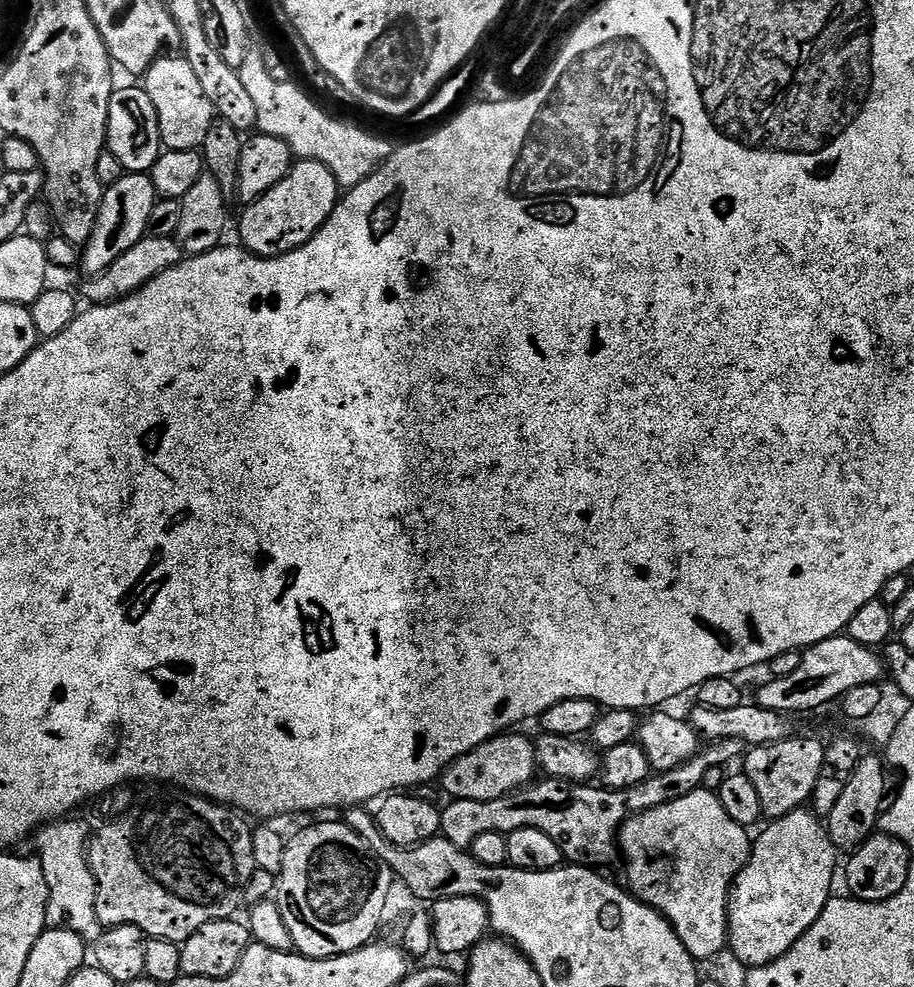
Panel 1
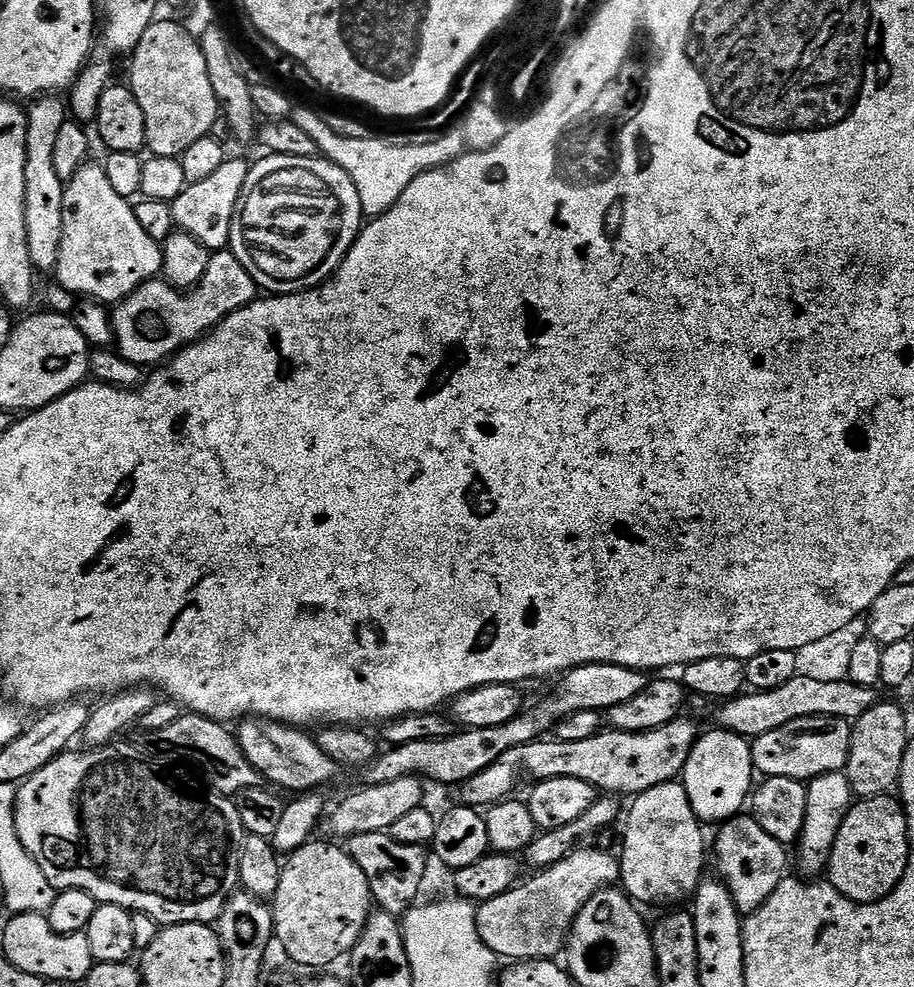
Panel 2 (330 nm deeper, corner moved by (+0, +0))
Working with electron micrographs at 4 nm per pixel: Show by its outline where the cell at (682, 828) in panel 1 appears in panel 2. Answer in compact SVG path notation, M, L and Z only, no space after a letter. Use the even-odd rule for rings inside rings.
M741 814L734 819L719 825L716 836L716 868L719 879L723 880L724 885L730 890L730 894L736 903L736 909L742 914L751 914L757 912L770 898L770 894L774 894L774 890L781 882L786 879L784 872L788 868L788 856L785 845L780 844L774 838L770 838L770 834L766 834L766 830L762 830L762 826L758 826L758 822L752 819L751 815Z

